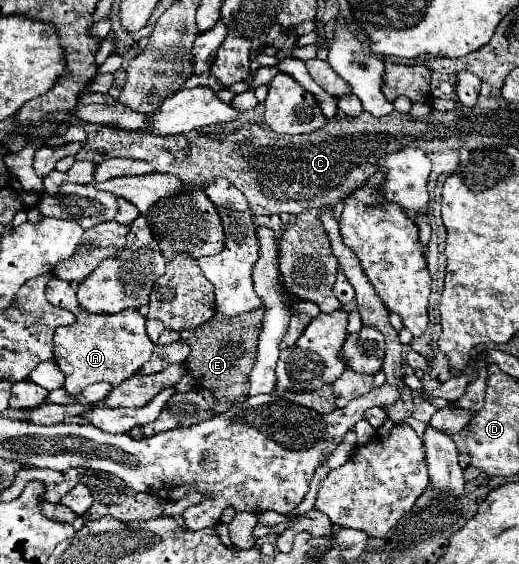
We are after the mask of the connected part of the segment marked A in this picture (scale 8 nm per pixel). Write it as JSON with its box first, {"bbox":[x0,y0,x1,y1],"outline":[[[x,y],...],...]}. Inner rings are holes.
{"bbox":[46,278,154,396],"outline":[[[52,278],[46,290],[46,300],[76,314],[76,322],[72,326],[58,326],[54,334],[54,362],[66,376],[64,388],[74,396],[94,382],[108,382],[112,386],[118,386],[120,382],[136,374],[144,366],[144,362],[150,360],[154,348],[144,328],[146,318],[138,310],[124,310],[104,316],[82,312],[80,304],[76,302],[76,288],[78,284]]]}

